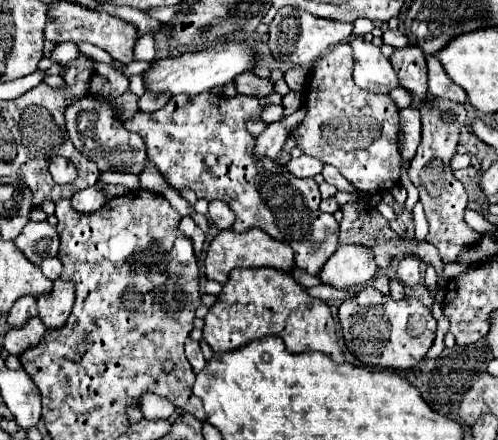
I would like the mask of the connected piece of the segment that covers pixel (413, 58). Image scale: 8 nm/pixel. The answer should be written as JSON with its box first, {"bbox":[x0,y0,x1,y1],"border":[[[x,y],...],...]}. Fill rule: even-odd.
{"bbox":[391,47,431,107],"border":[[[405,47],[401,51],[393,51],[391,63],[397,71],[399,85],[413,95],[413,107],[431,101],[431,95],[427,93],[425,53],[419,47]]]}

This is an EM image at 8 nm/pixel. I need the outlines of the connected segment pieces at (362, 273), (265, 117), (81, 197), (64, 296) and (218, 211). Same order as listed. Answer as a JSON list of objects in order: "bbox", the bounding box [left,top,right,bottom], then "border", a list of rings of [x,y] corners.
[{"bbox":[319,247,377,289],"border":[[[339,247],[323,265],[319,279],[335,289],[359,287],[371,281],[377,273],[373,253],[367,247]]]},{"bbox":[261,105,283,123],"border":[[[267,105],[263,111],[261,111],[261,119],[266,123],[273,123],[282,120],[283,107],[281,105]]]},{"bbox":[71,187,107,213],"border":[[[89,187],[85,191],[79,191],[71,197],[71,207],[79,213],[93,213],[99,207],[103,207],[107,203],[107,197],[97,189],[97,187]]]},{"bbox":[37,279,75,329],"border":[[[57,279],[53,283],[53,291],[37,299],[39,319],[43,321],[45,329],[61,329],[71,313],[73,301],[75,301],[73,285],[65,283],[63,279]]]},{"bbox":[209,201,233,229],"border":[[[221,201],[209,203],[209,219],[215,223],[217,229],[227,229],[233,225],[233,213]]]}]

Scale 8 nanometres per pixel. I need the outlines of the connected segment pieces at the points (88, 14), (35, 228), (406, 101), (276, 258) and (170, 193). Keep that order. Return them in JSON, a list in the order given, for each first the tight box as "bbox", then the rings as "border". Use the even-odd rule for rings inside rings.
[{"bbox":[45,1,139,65],"border":[[[65,1],[65,3],[53,3],[51,5],[49,21],[47,21],[47,27],[45,27],[45,39],[53,41],[55,45],[59,45],[63,41],[73,41],[73,43],[89,41],[89,43],[97,45],[99,49],[107,51],[113,59],[127,65],[127,63],[133,61],[133,45],[139,39],[139,35],[137,35],[137,27],[123,21],[123,19],[111,17],[103,11],[89,11],[89,9],[85,9],[77,3],[67,3]]]},{"bbox":[15,221,59,265],"border":[[[29,221],[23,227],[21,235],[15,239],[15,245],[33,265],[41,265],[43,259],[57,255],[59,235],[57,235],[57,229],[47,221],[41,221],[41,223]]]},{"bbox":[389,87,411,109],"border":[[[397,87],[397,89],[393,89],[391,93],[389,93],[389,97],[395,101],[395,105],[401,109],[401,107],[409,107],[411,105],[411,99],[409,99],[409,93],[407,91],[401,91],[401,87]]]},{"bbox":[205,231,295,285],"border":[[[221,231],[209,245],[207,257],[205,257],[205,275],[207,279],[219,281],[221,285],[227,283],[229,273],[233,269],[241,267],[273,267],[285,273],[293,273],[295,261],[293,261],[293,251],[287,247],[287,243],[281,243],[277,239],[269,239],[263,231],[245,231],[243,235],[235,235],[235,231]]]},{"bbox":[139,158,193,217],"border":[[[149,158],[145,161],[145,167],[143,171],[139,174],[140,188],[155,191],[155,193],[160,193],[165,195],[165,198],[185,217],[185,215],[191,215],[193,213],[193,209],[191,209],[191,205],[185,201],[185,199],[181,199],[179,197],[179,192],[175,189],[172,189],[169,186],[165,179],[163,179],[163,175],[157,171],[157,167]]]}]

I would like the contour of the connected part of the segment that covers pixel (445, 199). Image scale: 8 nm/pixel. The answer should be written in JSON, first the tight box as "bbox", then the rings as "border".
{"bbox":[409,99,481,263],"border":[[[433,99],[433,103],[437,103],[437,111],[421,111],[423,139],[415,157],[411,159],[409,179],[419,189],[419,201],[425,209],[425,217],[429,223],[429,235],[425,237],[425,241],[437,247],[445,263],[457,263],[461,253],[465,253],[471,245],[481,241],[481,235],[473,231],[463,219],[469,199],[463,183],[453,177],[453,169],[449,165],[451,157],[455,155],[459,131],[465,125],[467,113],[461,103],[449,103],[447,99]]]}

